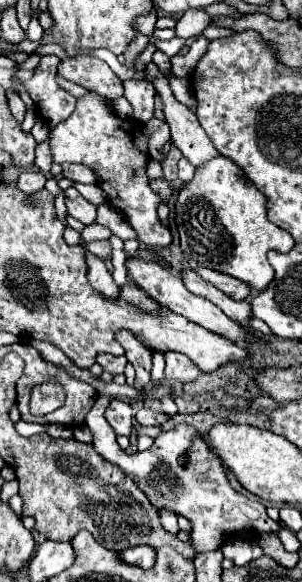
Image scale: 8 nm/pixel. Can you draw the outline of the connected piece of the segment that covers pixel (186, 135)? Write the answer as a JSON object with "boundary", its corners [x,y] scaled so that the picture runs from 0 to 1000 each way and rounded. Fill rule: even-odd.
{"boundary":[[[503,105],[477,112],[477,125],[483,139],[510,146],[517,160],[536,170],[543,204],[563,218],[570,246],[603,259],[603,266],[616,266],[642,287],[689,277],[695,270],[715,270],[722,259],[702,253],[702,242],[682,235],[675,222],[662,218],[649,194],[636,194],[616,180],[583,174],[556,132]]]}

